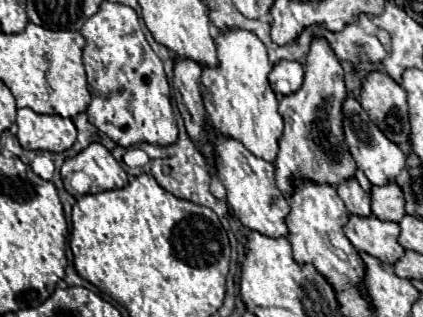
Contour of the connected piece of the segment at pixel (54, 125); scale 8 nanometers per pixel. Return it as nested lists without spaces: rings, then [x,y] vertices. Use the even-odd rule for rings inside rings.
[[[20,108],[16,126],[16,136],[24,150],[66,152],[76,142],[76,126],[70,118],[36,114],[30,108]]]

